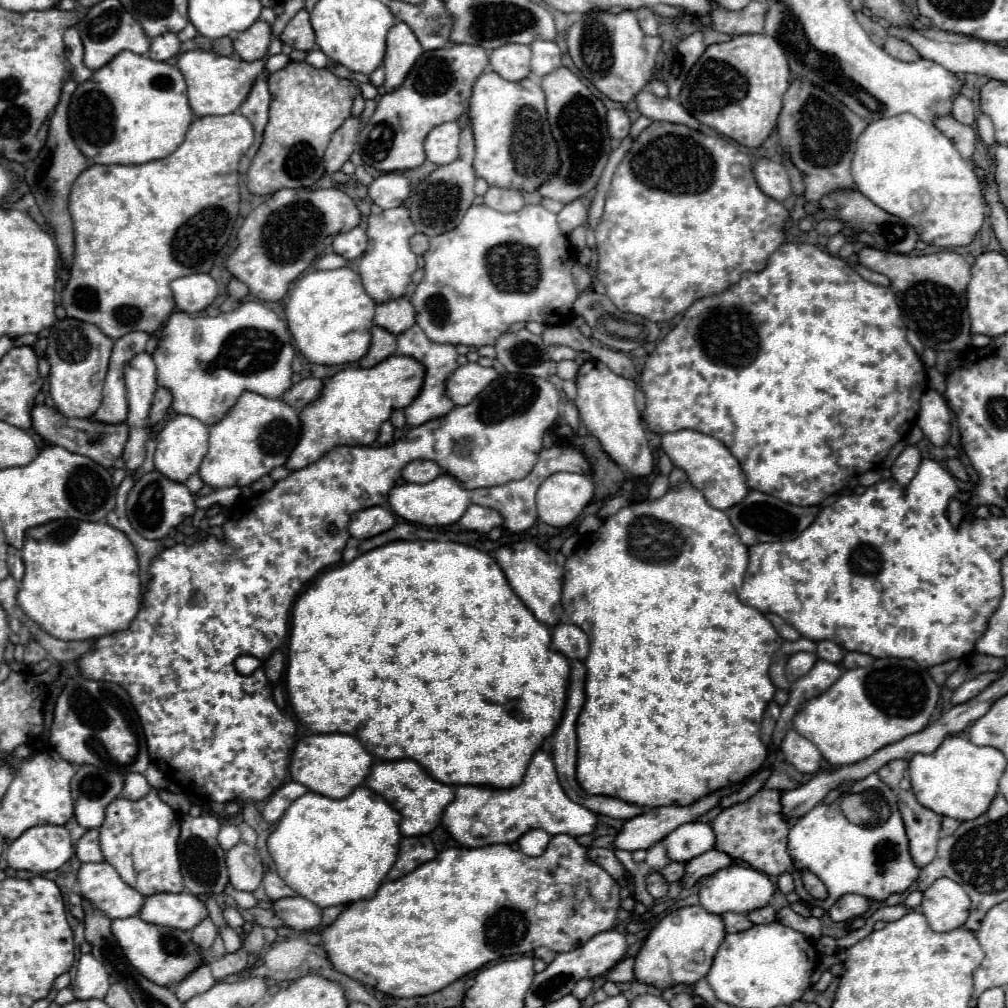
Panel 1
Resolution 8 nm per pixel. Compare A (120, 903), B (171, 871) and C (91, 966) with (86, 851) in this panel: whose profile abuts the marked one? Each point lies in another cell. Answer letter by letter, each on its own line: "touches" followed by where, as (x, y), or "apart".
A: touches (91, 862)
B: touches (99, 845)
C: apart

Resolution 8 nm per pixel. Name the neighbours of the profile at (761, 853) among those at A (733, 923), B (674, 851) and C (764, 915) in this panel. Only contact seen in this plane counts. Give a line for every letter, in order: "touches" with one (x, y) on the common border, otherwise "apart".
A: apart
B: touches (714, 835)
C: apart

